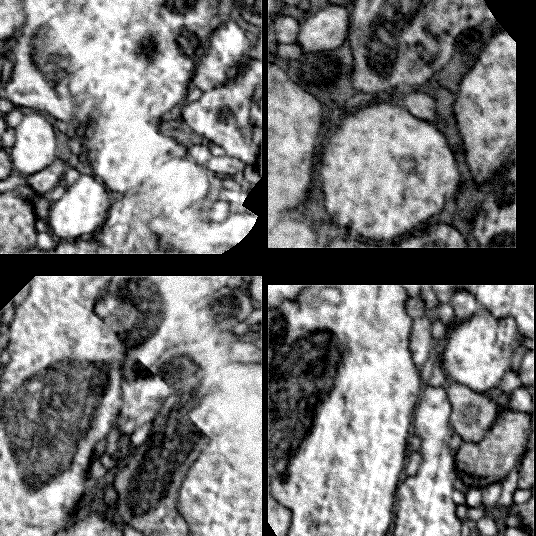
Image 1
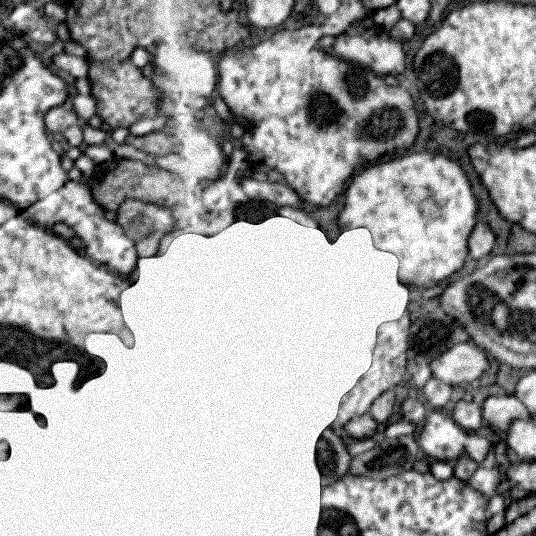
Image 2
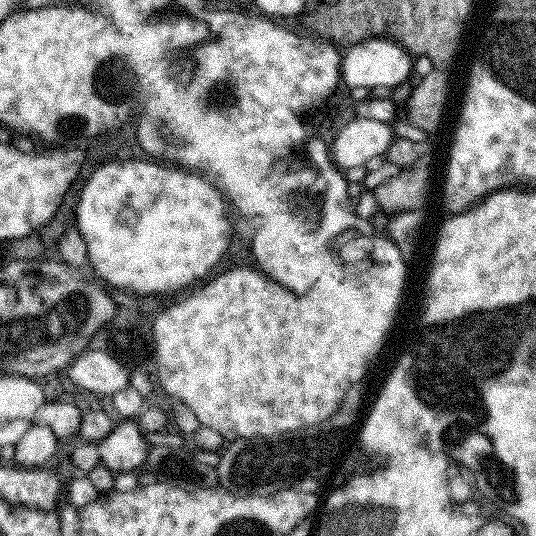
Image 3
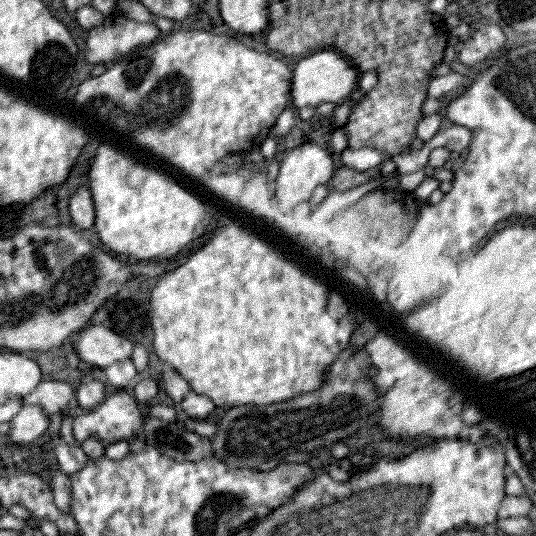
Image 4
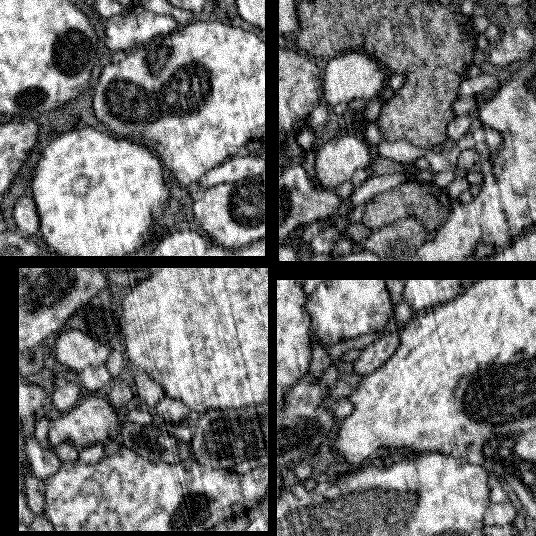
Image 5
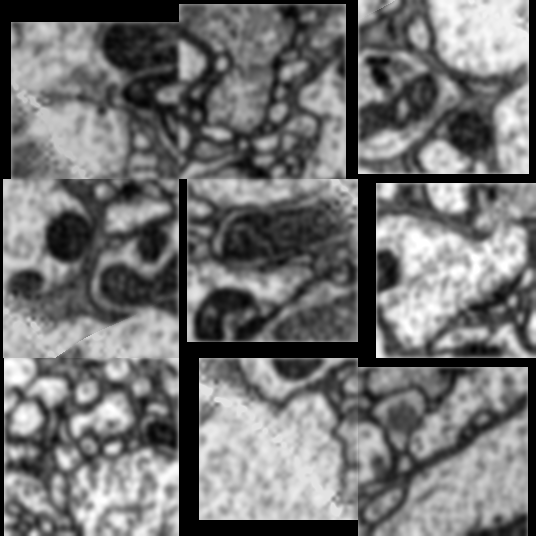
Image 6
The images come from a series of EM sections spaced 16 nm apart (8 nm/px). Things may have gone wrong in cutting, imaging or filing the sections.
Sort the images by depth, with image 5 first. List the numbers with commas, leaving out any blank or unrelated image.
5, 4, 6, 2, 3, 1

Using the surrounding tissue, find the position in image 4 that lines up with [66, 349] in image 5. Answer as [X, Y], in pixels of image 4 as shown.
[90, 347]

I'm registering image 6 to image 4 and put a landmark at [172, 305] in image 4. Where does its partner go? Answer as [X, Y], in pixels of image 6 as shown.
[511, 123]

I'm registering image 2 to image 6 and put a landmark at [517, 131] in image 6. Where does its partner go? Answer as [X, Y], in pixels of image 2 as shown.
[383, 337]

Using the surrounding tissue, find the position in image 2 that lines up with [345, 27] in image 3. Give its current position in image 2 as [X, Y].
[212, 36]

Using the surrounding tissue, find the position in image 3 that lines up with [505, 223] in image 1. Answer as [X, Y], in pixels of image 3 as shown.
[94, 105]

